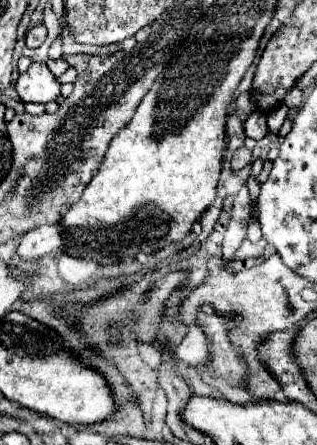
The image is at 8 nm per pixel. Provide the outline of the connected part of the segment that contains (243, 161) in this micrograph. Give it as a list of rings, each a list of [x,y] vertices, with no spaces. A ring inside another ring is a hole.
[[[242,146],[242,148],[238,148],[238,150],[234,152],[234,156],[232,156],[232,170],[238,172],[238,170],[246,168],[250,162],[252,162],[252,152],[250,152],[246,146]]]

